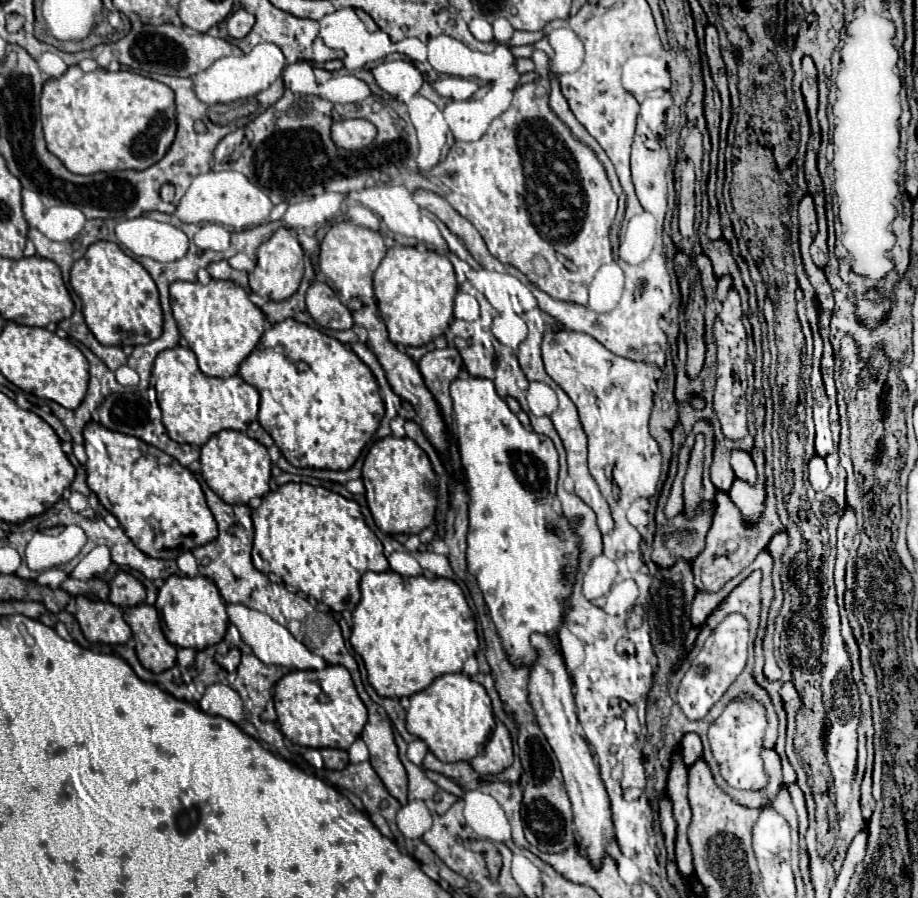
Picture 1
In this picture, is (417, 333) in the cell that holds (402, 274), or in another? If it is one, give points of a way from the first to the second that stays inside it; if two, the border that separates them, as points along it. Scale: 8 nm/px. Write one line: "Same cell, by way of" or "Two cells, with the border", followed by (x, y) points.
Same cell, by way of (411, 304)

